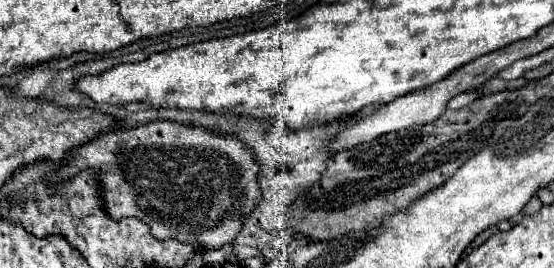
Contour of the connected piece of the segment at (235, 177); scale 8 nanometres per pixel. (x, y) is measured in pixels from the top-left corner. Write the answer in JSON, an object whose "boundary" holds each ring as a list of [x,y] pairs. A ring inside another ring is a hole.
{"boundary":[[[156,120],[156,122],[148,122],[148,124],[142,124],[142,126],[136,126],[136,128],[124,128],[124,130],[116,130],[116,132],[106,132],[100,138],[96,138],[94,142],[84,144],[82,148],[78,148],[76,152],[72,152],[72,156],[68,158],[68,166],[60,174],[50,176],[50,178],[54,182],[58,182],[62,178],[74,176],[82,168],[94,168],[100,174],[100,178],[102,178],[102,196],[104,196],[106,208],[108,208],[108,212],[110,212],[110,216],[114,220],[120,220],[124,216],[136,216],[140,220],[146,220],[146,224],[150,224],[150,228],[152,228],[154,236],[158,236],[158,240],[178,238],[182,242],[200,242],[204,248],[220,248],[220,246],[224,246],[224,244],[228,244],[228,242],[234,240],[234,236],[238,234],[244,218],[254,210],[256,202],[260,200],[260,188],[256,184],[258,166],[252,160],[252,154],[246,148],[242,148],[238,140],[226,138],[226,136],[216,136],[216,134],[206,132],[206,130],[200,130],[200,128],[186,128],[186,126],[178,124],[178,122],[162,122],[162,120]]]}

